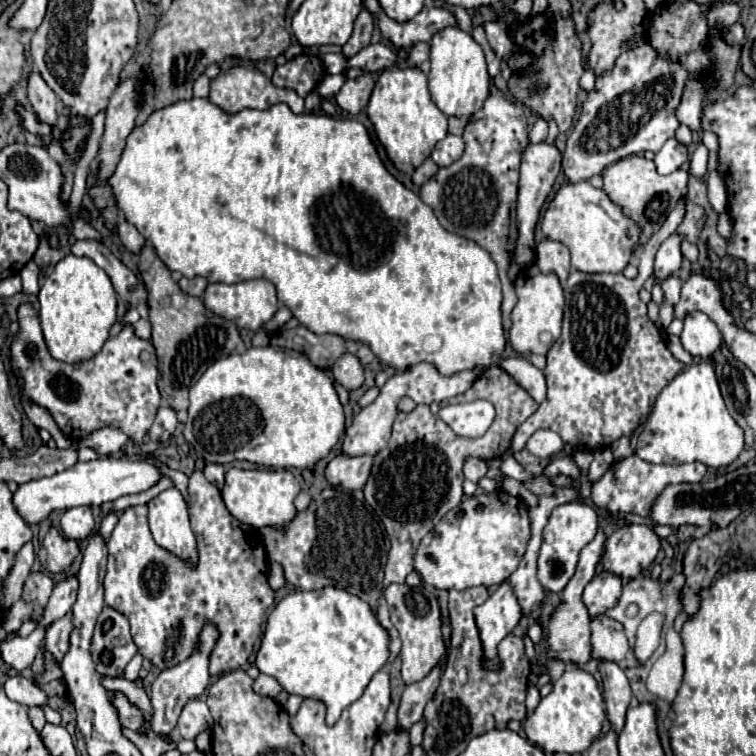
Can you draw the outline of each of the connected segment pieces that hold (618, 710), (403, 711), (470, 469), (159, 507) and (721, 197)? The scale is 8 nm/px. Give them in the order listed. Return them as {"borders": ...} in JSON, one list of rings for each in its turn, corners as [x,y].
{"borders":[[[[613,661],[599,663],[601,679],[603,679],[603,695],[605,695],[605,711],[615,733],[621,733],[625,725],[625,713],[631,701],[631,687],[625,673]]],[[[445,659],[425,679],[405,685],[405,691],[401,695],[401,705],[399,705],[399,727],[401,729],[411,729],[411,725],[423,717],[423,709],[427,701],[433,699],[433,693],[439,687],[443,665],[445,665]]],[[[469,459],[469,461],[465,463],[465,467],[463,467],[463,473],[465,473],[465,479],[477,483],[481,477],[485,477],[487,469],[489,469],[489,467],[487,467],[485,461],[481,461],[481,459]]],[[[169,487],[147,503],[153,539],[181,559],[197,561],[197,541],[189,525],[187,503],[179,489]]],[[[717,171],[707,173],[707,199],[709,199],[711,209],[717,215],[727,211],[727,189],[725,189],[725,183]]]]}

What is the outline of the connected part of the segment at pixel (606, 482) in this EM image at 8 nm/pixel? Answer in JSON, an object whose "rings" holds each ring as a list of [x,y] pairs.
{"rings":[[[631,455],[623,461],[617,461],[609,467],[609,471],[597,481],[593,483],[591,489],[591,497],[593,503],[603,511],[611,511],[611,513],[637,513],[643,517],[649,517],[653,501],[661,495],[661,491],[667,485],[675,485],[675,483],[699,483],[703,479],[703,475],[707,473],[707,467],[703,463],[683,463],[683,465],[651,465],[643,459],[639,459],[637,455]]]}

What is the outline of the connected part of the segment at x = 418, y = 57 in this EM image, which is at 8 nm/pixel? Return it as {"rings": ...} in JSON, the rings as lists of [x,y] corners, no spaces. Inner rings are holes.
{"rings":[[[415,43],[411,47],[411,63],[419,67],[425,59],[429,59],[429,43]]]}

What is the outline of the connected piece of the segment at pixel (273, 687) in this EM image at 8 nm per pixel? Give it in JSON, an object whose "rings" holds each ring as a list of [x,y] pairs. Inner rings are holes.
{"rings":[[[259,675],[257,679],[255,679],[255,689],[257,689],[257,693],[261,693],[261,695],[267,695],[267,697],[277,697],[277,693],[283,689],[281,685],[279,685],[279,681],[275,679],[275,677],[269,677],[269,675]]]}

